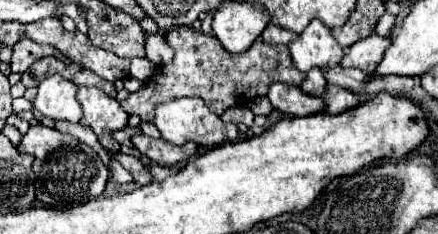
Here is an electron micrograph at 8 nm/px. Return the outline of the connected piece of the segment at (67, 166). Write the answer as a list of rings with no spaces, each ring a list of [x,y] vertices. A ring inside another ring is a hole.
[[[41,123],[33,125],[21,139],[21,151],[35,157],[35,195],[41,203],[53,209],[69,209],[79,203],[87,203],[103,193],[107,183],[107,167],[101,163],[97,153],[91,147],[83,147],[75,137],[57,133],[57,129],[49,129]]]

